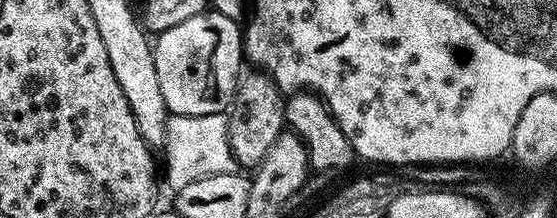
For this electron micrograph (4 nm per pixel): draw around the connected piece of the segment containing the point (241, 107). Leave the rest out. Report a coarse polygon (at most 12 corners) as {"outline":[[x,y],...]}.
{"outline":[[244,74],[227,132],[240,168],[255,169],[285,130],[284,92]]}

